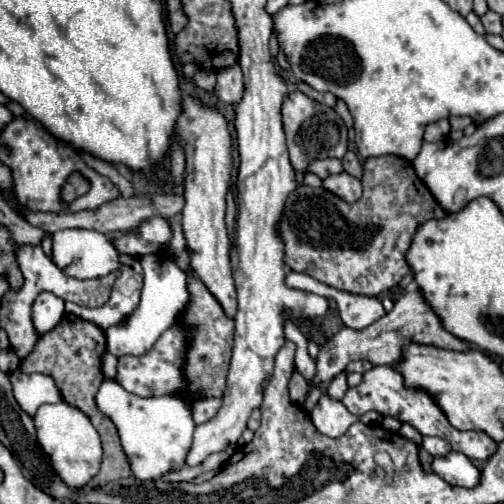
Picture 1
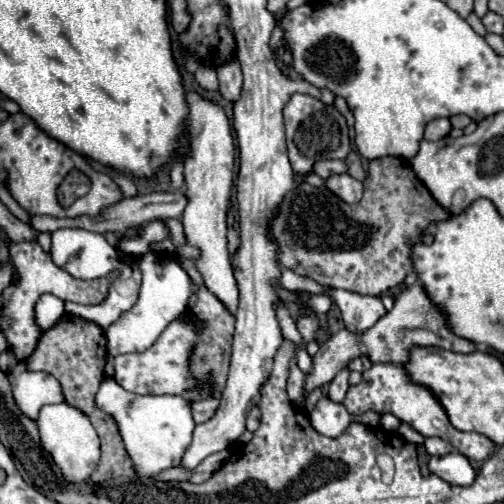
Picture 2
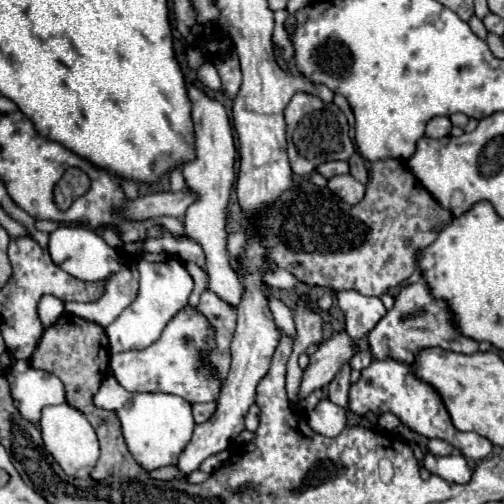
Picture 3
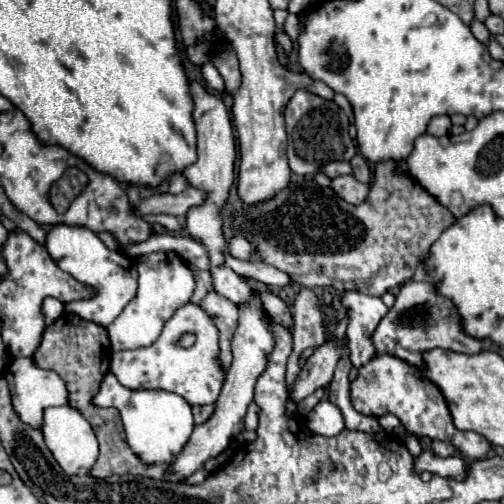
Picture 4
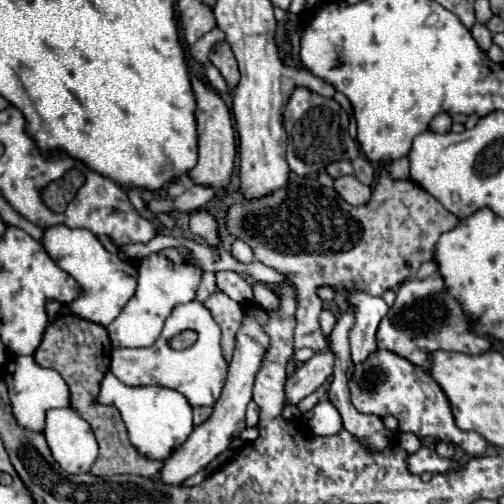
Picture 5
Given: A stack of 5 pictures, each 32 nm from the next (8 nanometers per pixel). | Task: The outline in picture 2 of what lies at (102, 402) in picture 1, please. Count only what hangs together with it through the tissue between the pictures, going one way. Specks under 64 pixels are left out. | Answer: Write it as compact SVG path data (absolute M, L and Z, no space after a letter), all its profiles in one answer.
M106 378L96 394L96 406L116 420L124 448L132 458L138 476L152 478L166 468L180 466L182 456L192 442L192 432L196 426L192 420L188 400L184 400L182 396L168 394L136 396L132 392L126 392L120 384L116 384L114 378Z

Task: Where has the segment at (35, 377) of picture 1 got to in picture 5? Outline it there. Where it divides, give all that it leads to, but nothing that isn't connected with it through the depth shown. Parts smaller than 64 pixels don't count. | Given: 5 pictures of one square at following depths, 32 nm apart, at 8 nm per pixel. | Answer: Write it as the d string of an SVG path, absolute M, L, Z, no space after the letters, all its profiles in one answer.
M32 356L12 358L2 370L2 378L8 384L12 412L16 416L16 420L20 420L20 424L24 424L24 428L32 428L36 432L42 432L44 430L44 412L48 408L70 406L70 392L68 392L64 378L56 370L40 368Z

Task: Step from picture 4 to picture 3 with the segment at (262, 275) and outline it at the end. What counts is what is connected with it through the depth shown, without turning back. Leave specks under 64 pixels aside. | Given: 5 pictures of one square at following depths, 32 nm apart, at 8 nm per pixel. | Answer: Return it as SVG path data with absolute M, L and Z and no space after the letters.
M278 268L276 272L272 272L272 276L268 276L268 284L272 288L282 288L282 290L292 290L292 288L304 286L302 280L298 280L294 274L290 274L284 268Z

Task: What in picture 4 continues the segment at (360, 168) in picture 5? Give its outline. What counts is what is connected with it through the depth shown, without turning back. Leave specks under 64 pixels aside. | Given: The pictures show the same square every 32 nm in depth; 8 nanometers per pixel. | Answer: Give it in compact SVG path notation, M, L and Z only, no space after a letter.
M356 154L356 156L350 160L350 164L352 164L352 176L358 178L362 184L368 184L368 182L370 182L370 176L372 176L368 162L366 162L360 154Z

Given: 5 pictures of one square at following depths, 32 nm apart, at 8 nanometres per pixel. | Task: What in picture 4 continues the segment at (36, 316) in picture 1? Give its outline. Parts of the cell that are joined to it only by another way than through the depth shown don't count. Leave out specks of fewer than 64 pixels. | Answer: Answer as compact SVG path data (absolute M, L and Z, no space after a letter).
M44 298L42 302L42 316L44 316L44 322L46 324L52 324L54 320L58 320L64 312L64 304L56 298Z

